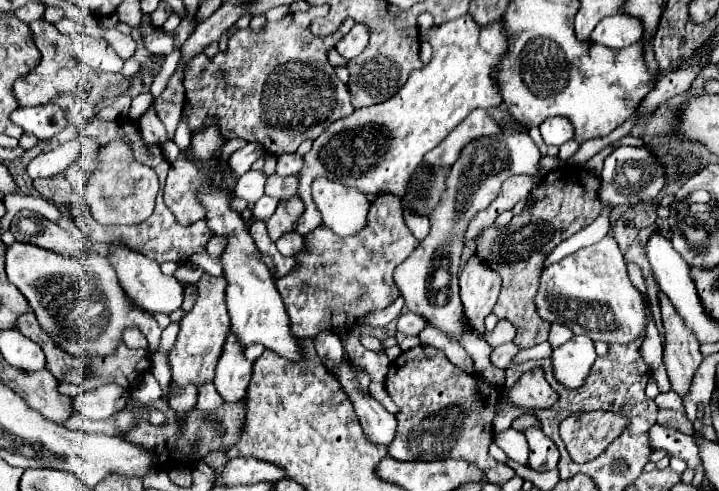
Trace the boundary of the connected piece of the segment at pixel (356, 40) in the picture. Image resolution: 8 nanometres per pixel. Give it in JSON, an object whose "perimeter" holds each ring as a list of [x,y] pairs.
{"perimeter":[[[356,23],[356,25],[350,29],[350,33],[336,43],[336,51],[338,51],[344,59],[350,61],[350,59],[358,57],[358,55],[364,51],[364,47],[368,45],[368,39],[370,39],[368,27],[362,25],[362,23]]]}

